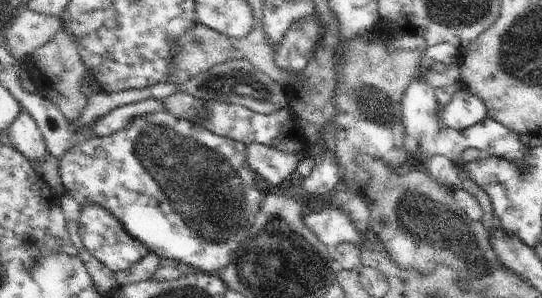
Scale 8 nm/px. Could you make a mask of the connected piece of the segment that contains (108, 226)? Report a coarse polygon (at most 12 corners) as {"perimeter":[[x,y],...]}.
{"perimeter":[[80,208],[83,246],[113,272],[149,249],[105,208]]}

